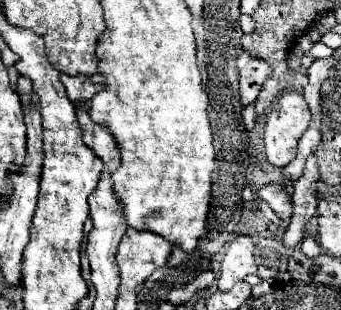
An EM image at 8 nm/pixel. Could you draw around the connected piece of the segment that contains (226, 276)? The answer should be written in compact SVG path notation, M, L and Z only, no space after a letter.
M240 235L230 243L228 251L224 253L216 285L220 291L228 291L246 275L256 273L256 269L258 267L254 257L254 241L248 235Z

